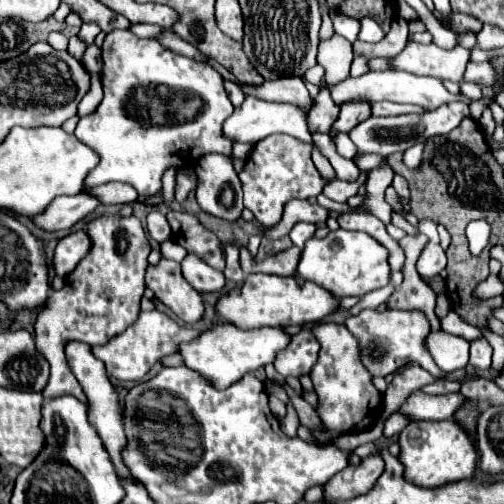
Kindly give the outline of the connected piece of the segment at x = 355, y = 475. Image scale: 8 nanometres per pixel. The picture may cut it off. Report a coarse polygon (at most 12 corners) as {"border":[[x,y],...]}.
{"border":[[381,455],[349,465],[323,485],[321,501],[367,493],[383,473]]}

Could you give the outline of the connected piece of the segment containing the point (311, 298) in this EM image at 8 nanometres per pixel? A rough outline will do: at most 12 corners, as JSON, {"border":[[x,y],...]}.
{"border":[[255,273],[215,303],[239,329],[317,323],[339,299]]}

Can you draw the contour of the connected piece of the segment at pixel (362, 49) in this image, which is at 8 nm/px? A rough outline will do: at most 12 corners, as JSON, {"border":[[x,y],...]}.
{"border":[[397,17],[379,43],[353,43],[359,57],[393,57],[407,45],[407,21]]}

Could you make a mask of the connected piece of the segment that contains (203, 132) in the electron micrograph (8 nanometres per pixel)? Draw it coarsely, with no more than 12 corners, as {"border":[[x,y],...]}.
{"border":[[131,31],[105,37],[103,101],[75,137],[85,185],[161,191],[231,157],[221,75]]}

